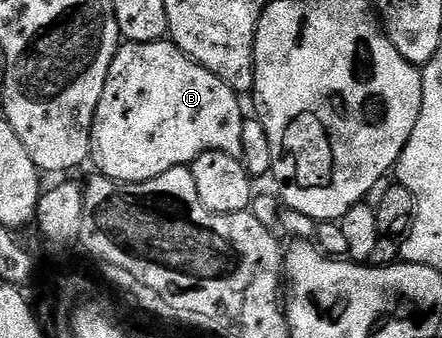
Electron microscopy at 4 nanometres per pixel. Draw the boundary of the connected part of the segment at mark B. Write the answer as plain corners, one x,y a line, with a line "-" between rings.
127,42
120,45
109,76
101,104
91,129
90,161
100,175
115,182
148,182
178,166
190,167
205,152
220,150
242,159
241,128
245,121
240,95
213,72
194,62
175,47
174,42

